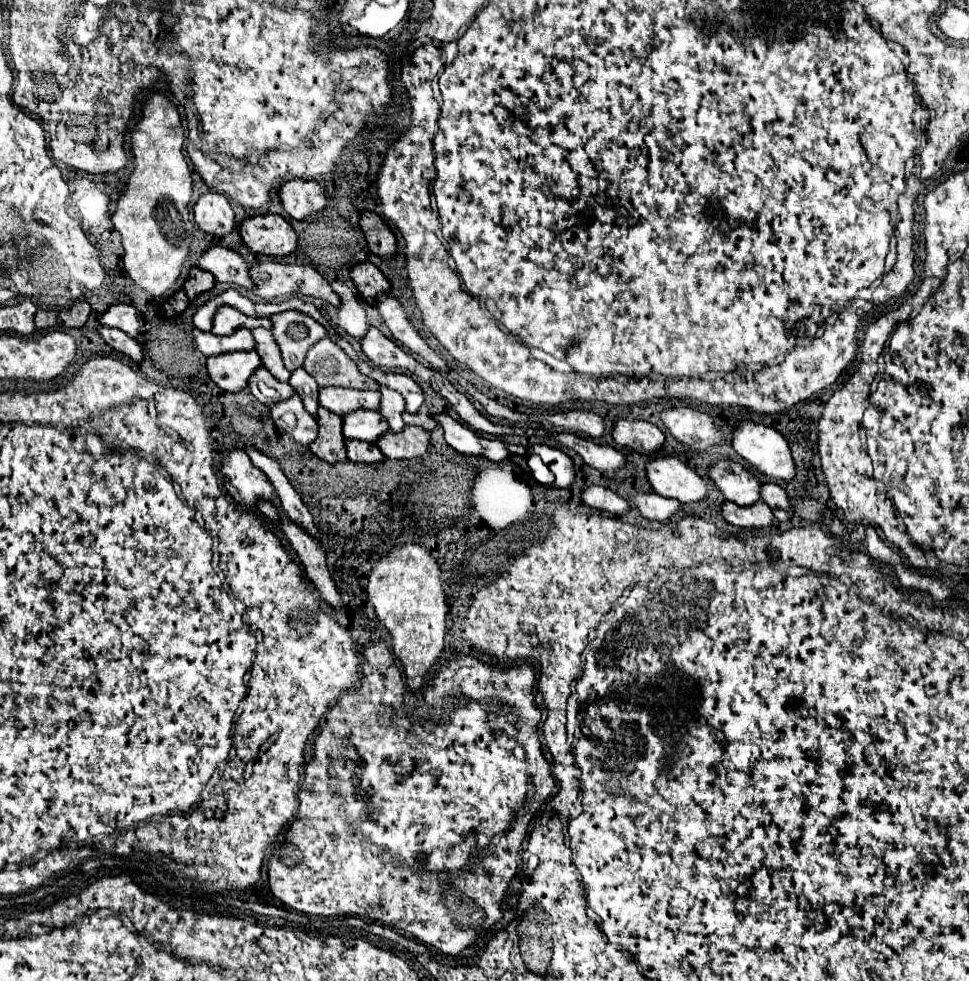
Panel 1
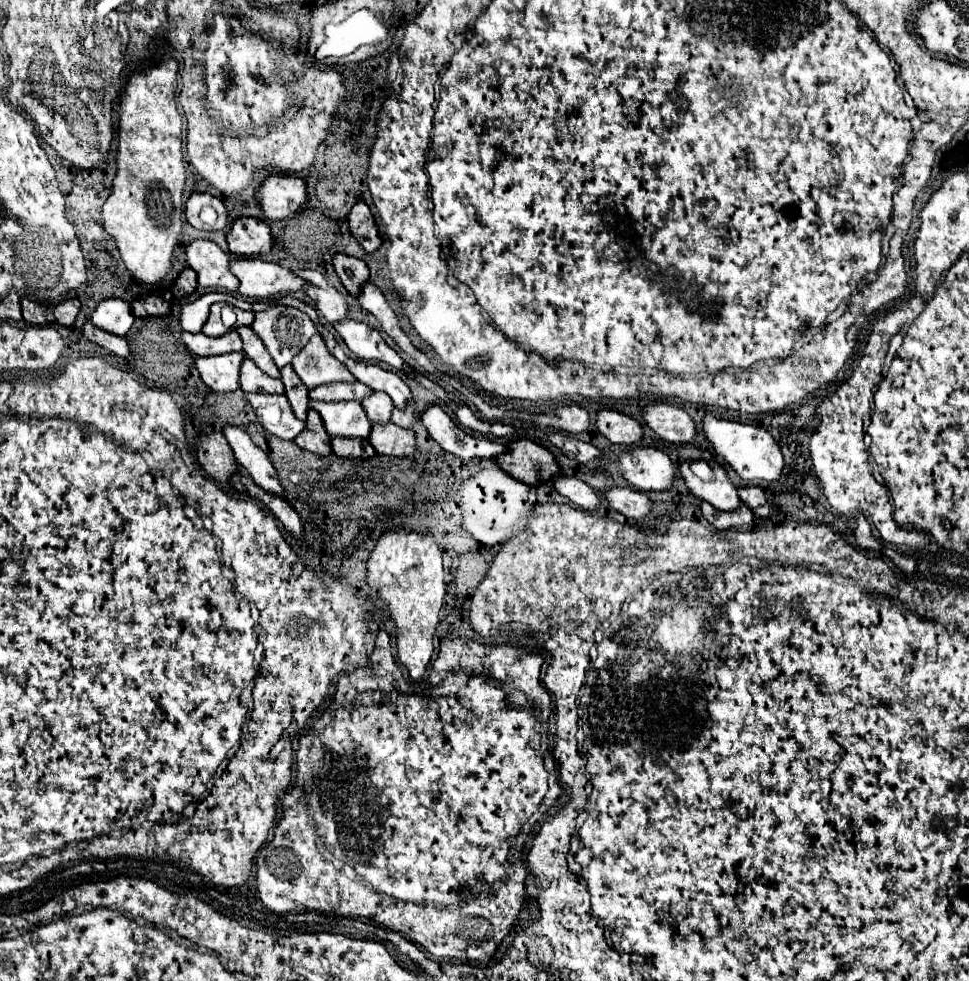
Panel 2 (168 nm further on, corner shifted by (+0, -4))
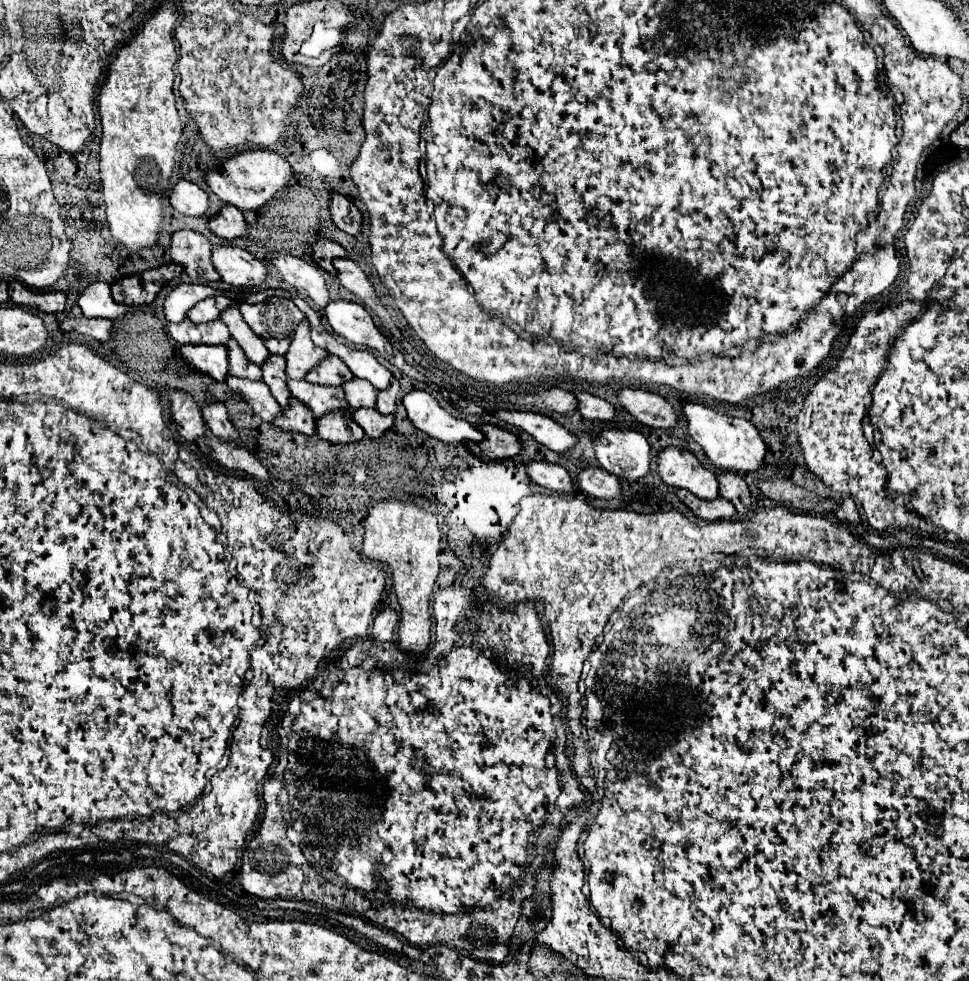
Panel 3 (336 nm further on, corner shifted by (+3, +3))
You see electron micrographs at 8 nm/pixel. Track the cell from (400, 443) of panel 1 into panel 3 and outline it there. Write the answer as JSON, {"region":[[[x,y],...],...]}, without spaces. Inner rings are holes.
{"region":[[[358,408],[354,410],[352,418],[362,426],[368,438],[382,438],[394,426],[394,414],[384,416],[374,408]]]}

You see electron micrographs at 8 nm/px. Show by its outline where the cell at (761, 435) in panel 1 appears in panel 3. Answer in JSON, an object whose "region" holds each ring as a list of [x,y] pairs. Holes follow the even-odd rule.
{"region":[[[686,402],[682,408],[686,420],[688,420],[688,434],[704,448],[710,462],[722,470],[728,472],[754,472],[764,466],[766,458],[766,444],[760,438],[760,432],[750,420],[744,418],[732,418],[726,414],[720,414],[712,408],[706,408],[702,404]]]}

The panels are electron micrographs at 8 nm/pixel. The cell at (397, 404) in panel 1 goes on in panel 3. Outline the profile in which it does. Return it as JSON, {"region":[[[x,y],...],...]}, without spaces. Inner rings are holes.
{"region":[[[350,380],[344,386],[346,400],[348,404],[356,408],[376,408],[376,398],[378,398],[378,388],[372,388],[368,380]]]}

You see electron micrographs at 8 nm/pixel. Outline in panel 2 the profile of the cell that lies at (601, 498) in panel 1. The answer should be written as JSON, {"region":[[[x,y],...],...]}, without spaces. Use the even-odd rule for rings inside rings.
{"region":[[[555,475],[555,477],[549,479],[549,483],[551,483],[551,487],[553,487],[559,495],[567,497],[571,503],[575,503],[575,505],[581,507],[581,509],[595,509],[595,507],[599,505],[599,501],[601,501],[587,483],[575,479],[575,477]]]}

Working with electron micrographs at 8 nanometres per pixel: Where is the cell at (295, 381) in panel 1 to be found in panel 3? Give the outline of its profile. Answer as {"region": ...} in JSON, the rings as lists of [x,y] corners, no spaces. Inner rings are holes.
{"region":[[[270,356],[262,364],[262,374],[264,374],[264,382],[270,386],[272,396],[278,400],[278,404],[282,408],[288,408],[288,400],[292,394],[288,392],[288,376],[286,376],[284,356]]]}

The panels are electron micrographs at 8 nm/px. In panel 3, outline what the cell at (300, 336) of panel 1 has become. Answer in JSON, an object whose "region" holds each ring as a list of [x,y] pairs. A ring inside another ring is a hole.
{"region":[[[272,296],[260,304],[242,302],[238,308],[246,324],[262,338],[270,354],[286,354],[300,320],[306,318],[292,300],[278,296]]]}

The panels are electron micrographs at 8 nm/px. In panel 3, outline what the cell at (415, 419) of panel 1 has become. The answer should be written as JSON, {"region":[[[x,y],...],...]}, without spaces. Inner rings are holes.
{"region":[[[392,378],[392,386],[390,386],[388,390],[380,390],[376,410],[378,410],[378,412],[382,412],[382,414],[394,414],[394,412],[396,412],[396,400],[398,400],[398,392],[400,392],[398,380],[396,380],[396,378]]]}

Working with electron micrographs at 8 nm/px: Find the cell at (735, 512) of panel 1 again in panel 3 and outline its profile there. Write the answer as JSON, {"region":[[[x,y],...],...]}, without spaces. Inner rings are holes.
{"region":[[[678,490],[678,498],[680,498],[698,518],[704,518],[706,522],[730,520],[732,516],[736,516],[736,508],[732,508],[732,504],[728,504],[728,500],[724,500],[724,498],[702,500],[702,498],[694,496],[694,494],[688,492],[688,490]]]}

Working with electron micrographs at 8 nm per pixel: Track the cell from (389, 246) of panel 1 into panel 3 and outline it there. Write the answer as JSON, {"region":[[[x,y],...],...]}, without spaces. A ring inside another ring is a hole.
{"region":[[[332,194],[332,202],[330,202],[330,210],[332,210],[332,220],[334,224],[350,234],[350,236],[358,236],[362,230],[362,212],[352,204],[352,200],[348,200],[342,194]]]}

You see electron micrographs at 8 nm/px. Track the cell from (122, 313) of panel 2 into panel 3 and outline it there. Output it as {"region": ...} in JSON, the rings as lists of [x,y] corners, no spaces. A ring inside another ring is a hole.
{"region":[[[96,282],[90,284],[78,298],[78,306],[82,308],[84,316],[88,318],[106,318],[106,320],[116,320],[124,316],[126,306],[118,304],[112,300],[110,294],[110,284]]]}

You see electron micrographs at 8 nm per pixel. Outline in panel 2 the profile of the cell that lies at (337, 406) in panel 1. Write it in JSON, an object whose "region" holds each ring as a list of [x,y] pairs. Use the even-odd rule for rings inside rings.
{"region":[[[359,381],[355,383],[327,383],[319,385],[315,389],[309,389],[309,397],[313,401],[349,401],[349,399],[363,399],[363,395],[369,395],[371,389]]]}

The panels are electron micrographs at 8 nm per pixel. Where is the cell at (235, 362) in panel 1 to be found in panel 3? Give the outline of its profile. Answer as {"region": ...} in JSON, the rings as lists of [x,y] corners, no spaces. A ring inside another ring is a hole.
{"region":[[[182,346],[182,358],[198,372],[224,382],[228,376],[228,348],[226,346]]]}

